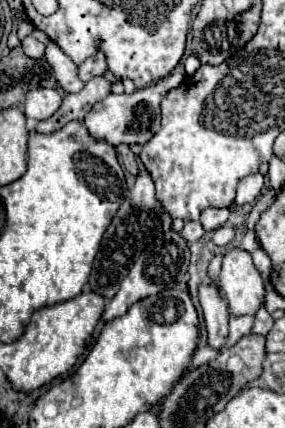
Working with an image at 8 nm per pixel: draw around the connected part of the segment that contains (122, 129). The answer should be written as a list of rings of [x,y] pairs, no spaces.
[[[174,71],[174,73],[170,73],[170,77],[164,77],[162,81],[148,85],[144,89],[136,89],[130,95],[128,93],[124,93],[124,95],[112,93],[110,97],[106,97],[104,101],[94,105],[94,109],[84,119],[84,125],[92,137],[106,139],[114,147],[120,143],[144,145],[160,129],[160,101],[162,101],[162,97],[168,91],[176,89],[182,83],[182,79],[184,79],[184,75]]]

